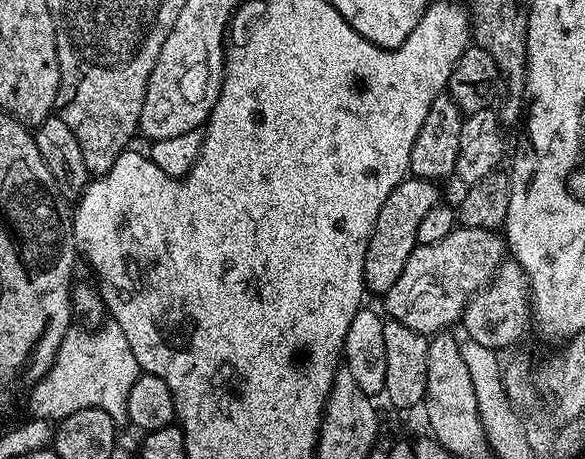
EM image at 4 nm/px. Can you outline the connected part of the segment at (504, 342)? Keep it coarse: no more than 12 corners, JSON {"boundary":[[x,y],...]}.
{"boundary":[[507,260],[465,309],[468,341],[504,352],[531,330],[529,278]]}

